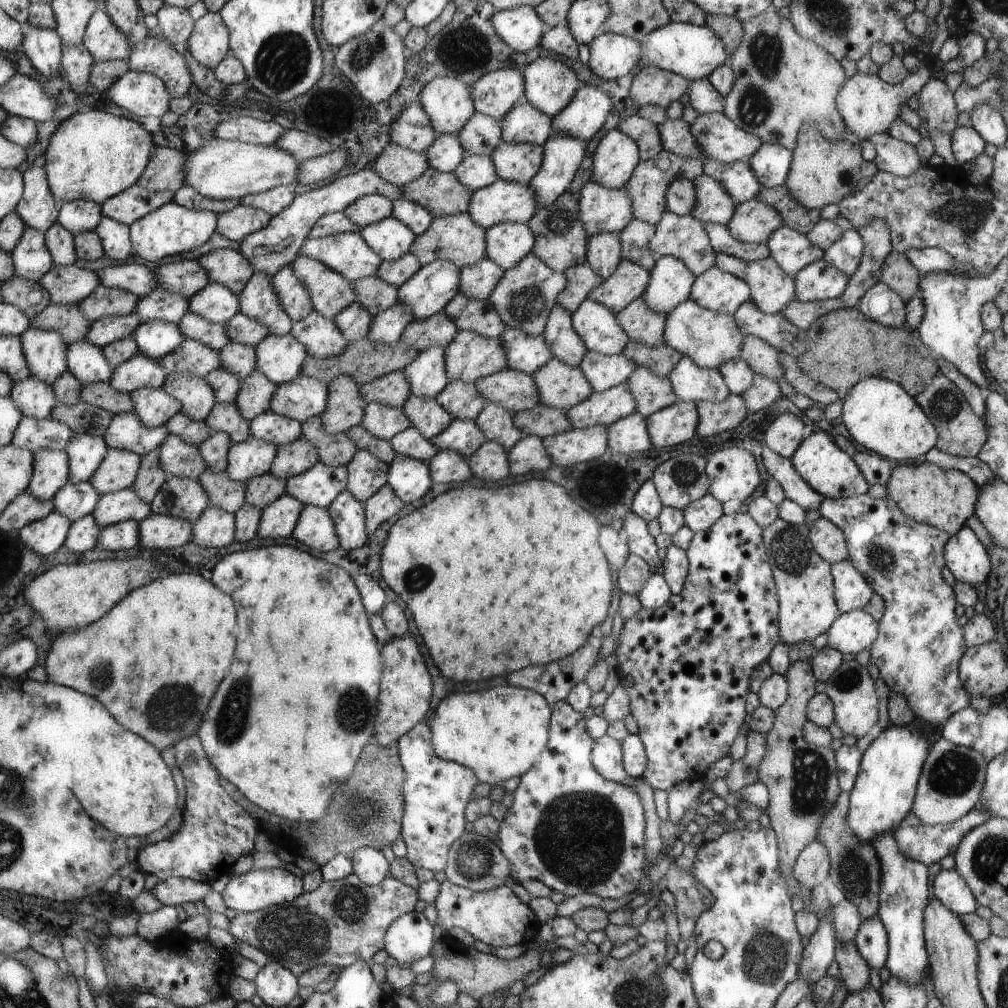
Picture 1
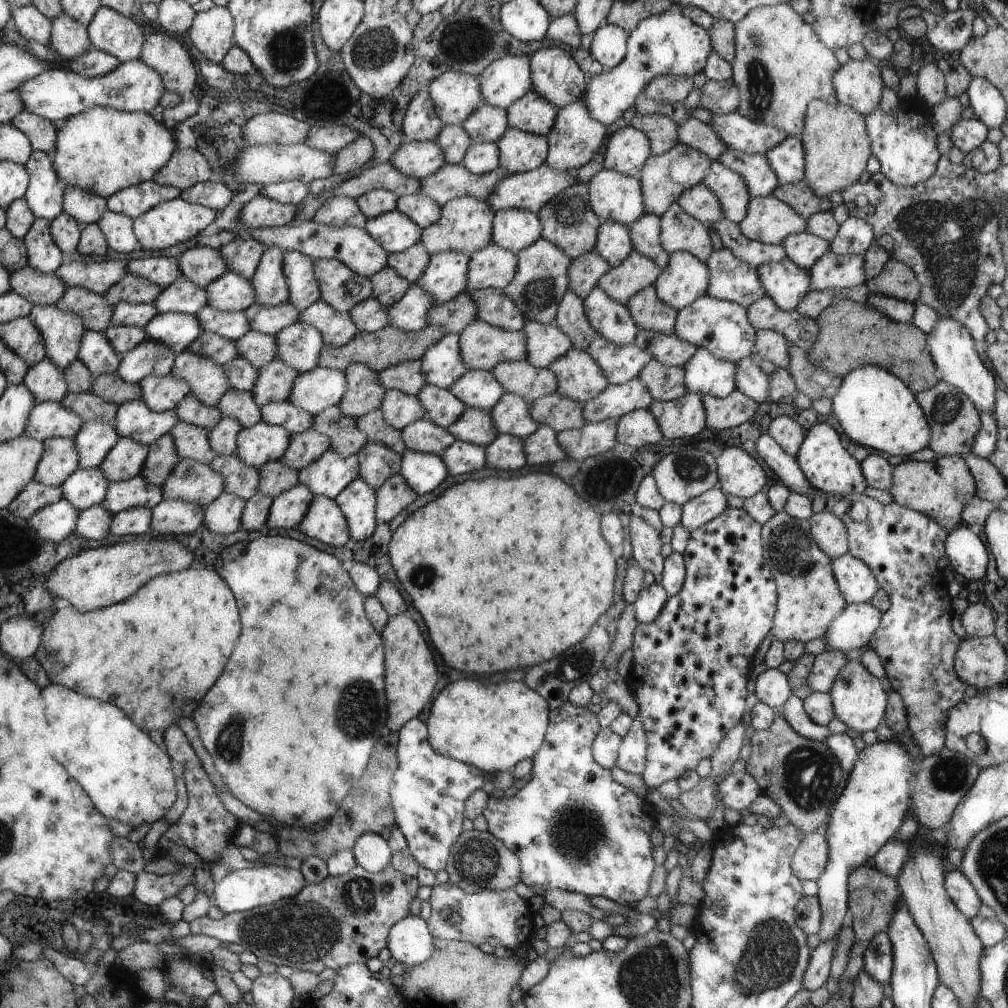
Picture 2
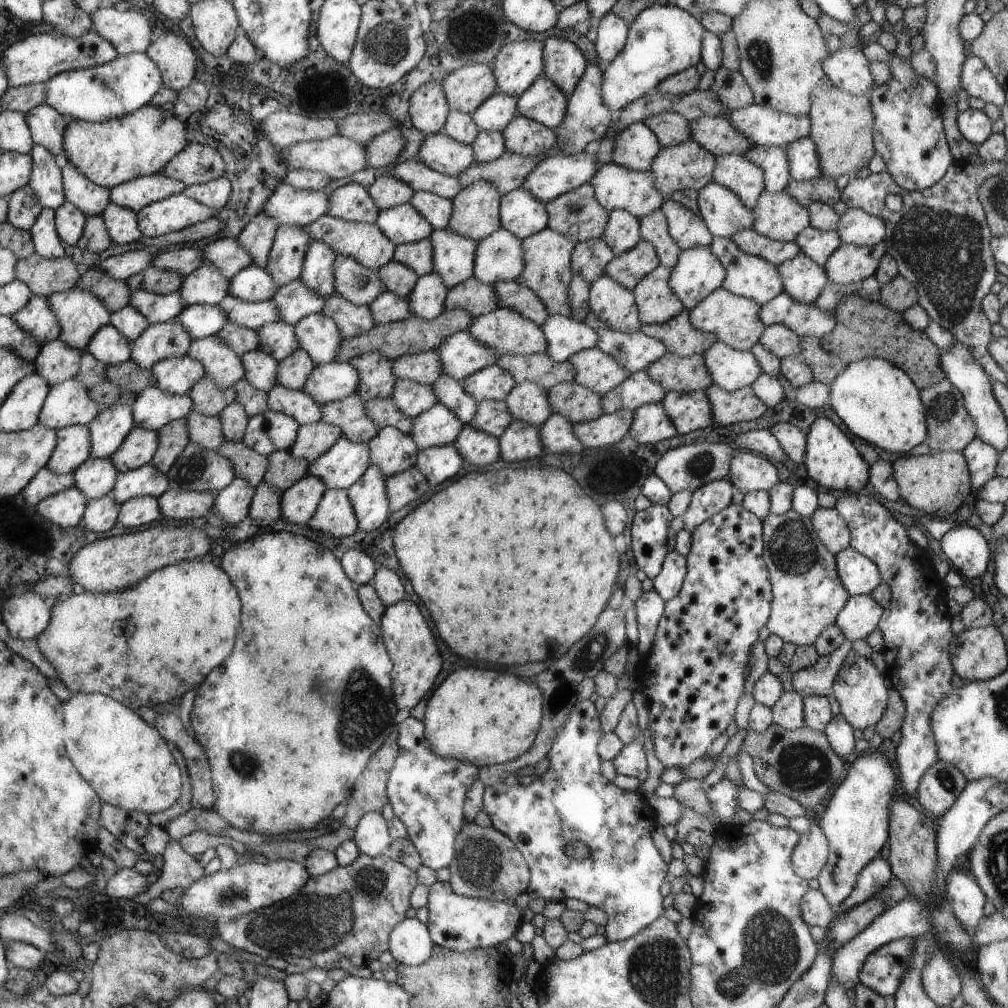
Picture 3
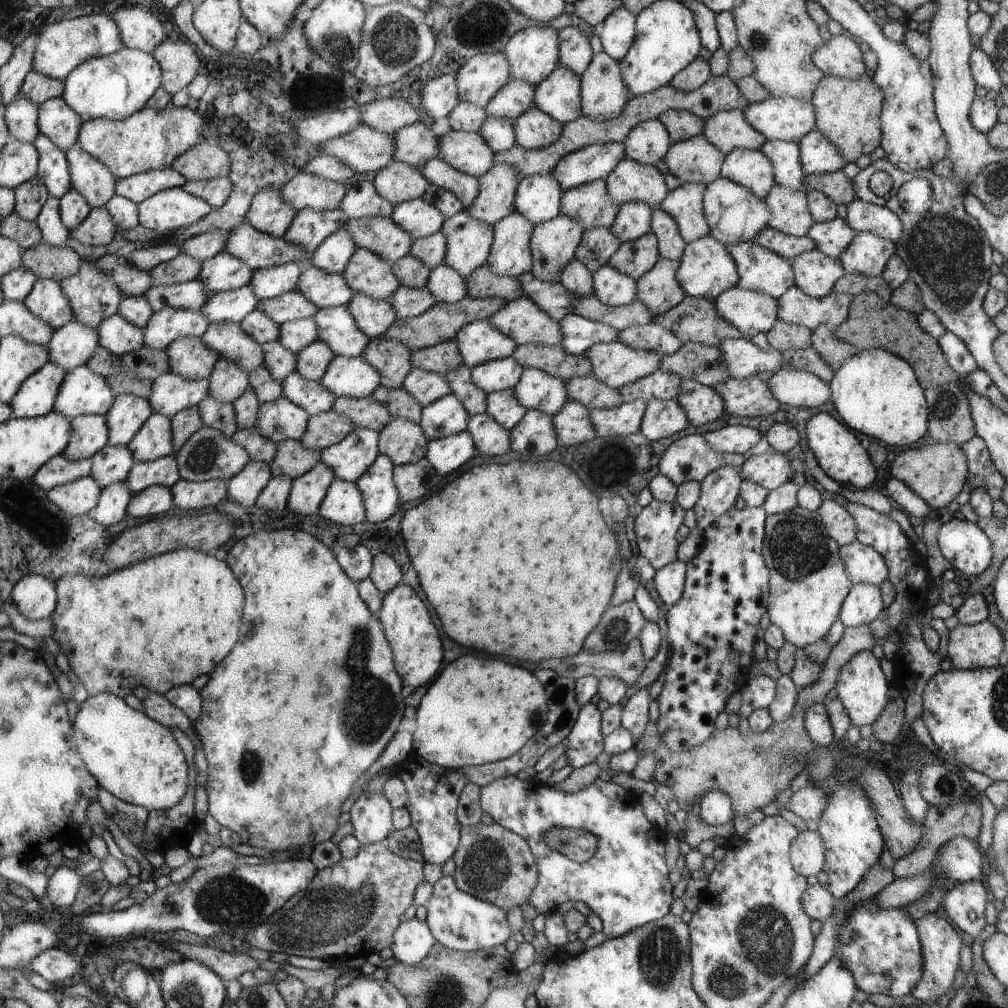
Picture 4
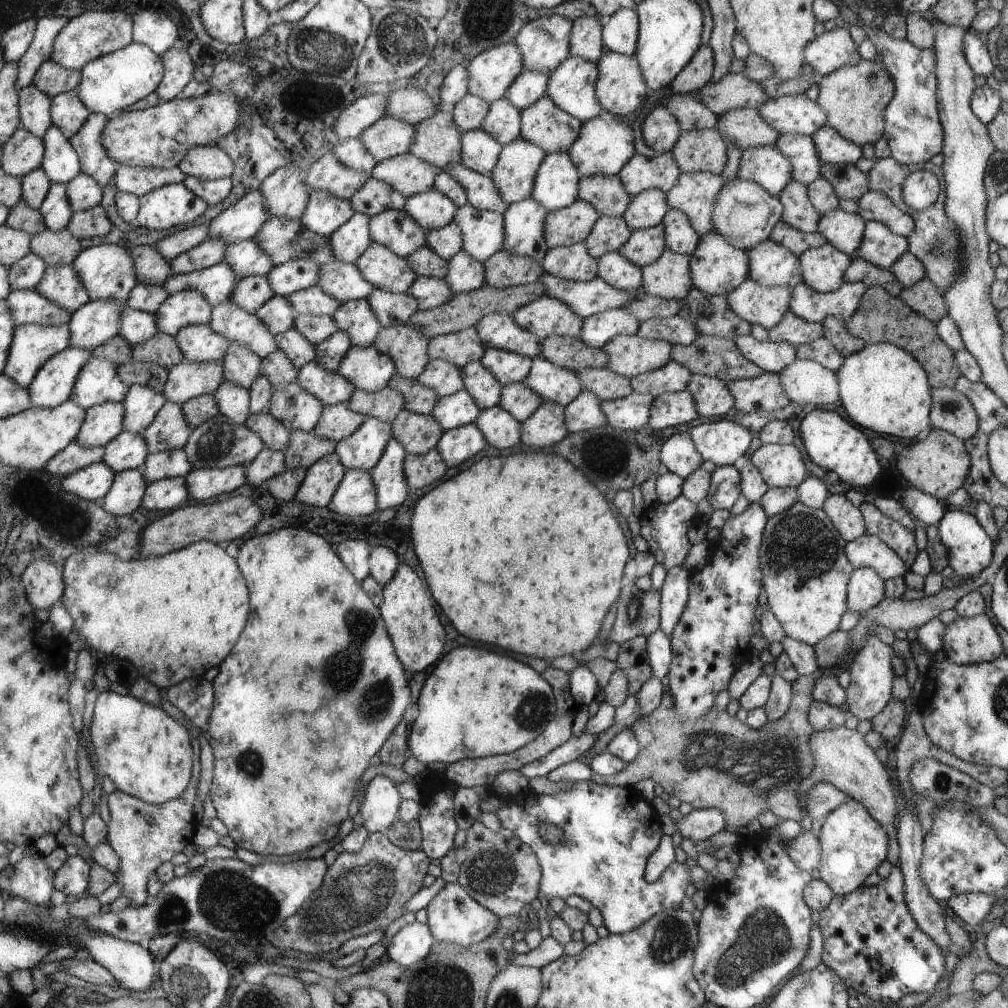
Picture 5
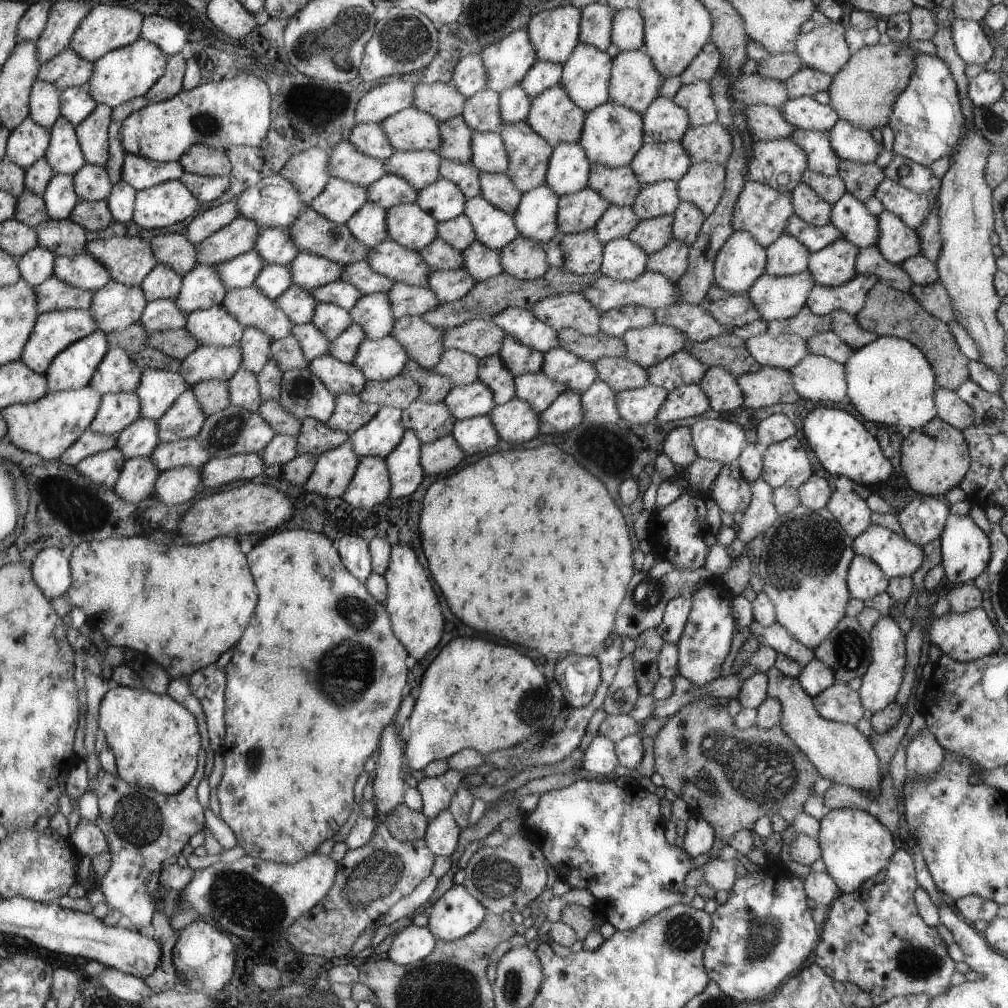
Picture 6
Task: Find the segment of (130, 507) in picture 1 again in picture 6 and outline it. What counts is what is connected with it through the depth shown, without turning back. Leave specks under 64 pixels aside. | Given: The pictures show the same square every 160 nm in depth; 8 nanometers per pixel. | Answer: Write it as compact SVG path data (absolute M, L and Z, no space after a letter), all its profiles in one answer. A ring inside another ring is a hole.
M196 436L168 444L160 443L149 458L160 473L180 466L202 469L211 460L208 450Z

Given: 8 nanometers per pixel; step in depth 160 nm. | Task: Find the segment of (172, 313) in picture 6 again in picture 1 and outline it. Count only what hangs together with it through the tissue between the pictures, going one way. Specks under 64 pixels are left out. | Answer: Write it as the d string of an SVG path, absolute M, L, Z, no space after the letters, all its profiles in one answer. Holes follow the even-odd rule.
M87 338L67 346L67 370L82 385L108 383L114 374L114 367L103 355L101 348L87 341Z

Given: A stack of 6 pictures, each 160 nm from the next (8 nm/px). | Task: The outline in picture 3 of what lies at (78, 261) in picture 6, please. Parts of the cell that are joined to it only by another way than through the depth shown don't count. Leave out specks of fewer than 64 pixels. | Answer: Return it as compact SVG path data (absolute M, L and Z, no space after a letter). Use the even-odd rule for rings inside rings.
M32 295L32 298L12 316L15 323L41 347L59 338L62 334L47 297Z

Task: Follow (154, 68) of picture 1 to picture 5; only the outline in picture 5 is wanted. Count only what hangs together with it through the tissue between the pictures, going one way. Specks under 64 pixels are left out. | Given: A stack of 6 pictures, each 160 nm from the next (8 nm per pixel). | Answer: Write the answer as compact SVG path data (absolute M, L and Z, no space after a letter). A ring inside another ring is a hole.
M172 47L161 55L166 75L163 77L155 93L161 101L170 101L186 88L186 84L194 78L194 62L185 50Z

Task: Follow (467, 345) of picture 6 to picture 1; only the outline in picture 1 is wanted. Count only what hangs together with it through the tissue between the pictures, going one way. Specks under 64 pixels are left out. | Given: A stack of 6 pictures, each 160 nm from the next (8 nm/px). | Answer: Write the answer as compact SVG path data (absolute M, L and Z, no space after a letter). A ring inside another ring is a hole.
M391 372L360 386L359 393L369 402L383 404L384 406L402 409L406 400L411 395L408 381L403 372Z

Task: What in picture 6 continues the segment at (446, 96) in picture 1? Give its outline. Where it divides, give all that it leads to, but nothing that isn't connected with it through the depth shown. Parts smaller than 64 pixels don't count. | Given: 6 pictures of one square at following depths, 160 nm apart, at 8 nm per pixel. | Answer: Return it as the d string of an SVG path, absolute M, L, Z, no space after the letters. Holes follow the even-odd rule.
M527 28L510 32L506 38L488 46L481 56L488 72L486 88L498 92L498 95L521 83L539 59Z

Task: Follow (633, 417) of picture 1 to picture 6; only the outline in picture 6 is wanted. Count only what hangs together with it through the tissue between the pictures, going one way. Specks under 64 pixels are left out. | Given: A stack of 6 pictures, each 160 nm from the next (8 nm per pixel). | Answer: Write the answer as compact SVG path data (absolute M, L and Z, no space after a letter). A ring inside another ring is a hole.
M699 384L684 385L670 391L661 410L658 410L656 422L666 424L674 420L694 418L710 410L710 400Z

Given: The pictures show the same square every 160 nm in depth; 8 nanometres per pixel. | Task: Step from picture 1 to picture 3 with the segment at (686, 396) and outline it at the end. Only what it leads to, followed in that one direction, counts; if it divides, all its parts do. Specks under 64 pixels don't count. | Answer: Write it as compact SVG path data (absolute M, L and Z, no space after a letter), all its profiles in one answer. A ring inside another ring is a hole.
M716 341L703 354L712 382L726 392L738 391L759 378L762 368L750 351L740 352Z

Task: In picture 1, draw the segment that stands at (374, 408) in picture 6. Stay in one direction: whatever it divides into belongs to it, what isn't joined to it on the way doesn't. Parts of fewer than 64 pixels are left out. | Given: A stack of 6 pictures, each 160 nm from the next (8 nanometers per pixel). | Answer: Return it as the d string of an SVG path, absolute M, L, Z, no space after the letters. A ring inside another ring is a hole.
M305 438L277 448L269 473L282 480L302 475L319 463L318 449Z

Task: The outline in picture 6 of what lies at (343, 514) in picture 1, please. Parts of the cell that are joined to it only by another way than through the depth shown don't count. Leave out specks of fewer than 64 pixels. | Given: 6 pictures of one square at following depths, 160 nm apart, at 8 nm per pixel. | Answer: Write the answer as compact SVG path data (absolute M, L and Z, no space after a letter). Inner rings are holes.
M412 430L404 432L404 438L385 460L392 480L391 496L402 498L413 494L425 478L420 464L422 440Z

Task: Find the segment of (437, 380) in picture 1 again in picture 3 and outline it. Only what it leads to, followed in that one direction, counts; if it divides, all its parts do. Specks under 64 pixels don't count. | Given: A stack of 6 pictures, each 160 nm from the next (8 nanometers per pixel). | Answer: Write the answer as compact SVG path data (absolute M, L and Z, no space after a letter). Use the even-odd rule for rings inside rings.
M460 331L444 339L436 352L441 360L443 373L460 382L483 367L496 365L499 357L493 348L480 344L468 331Z

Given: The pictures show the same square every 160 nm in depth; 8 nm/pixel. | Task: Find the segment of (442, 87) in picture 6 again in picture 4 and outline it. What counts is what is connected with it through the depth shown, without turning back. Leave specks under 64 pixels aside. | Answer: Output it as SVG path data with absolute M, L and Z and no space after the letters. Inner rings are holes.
M396 97L377 99L360 106L360 123L392 136L405 126L423 119L423 112Z

